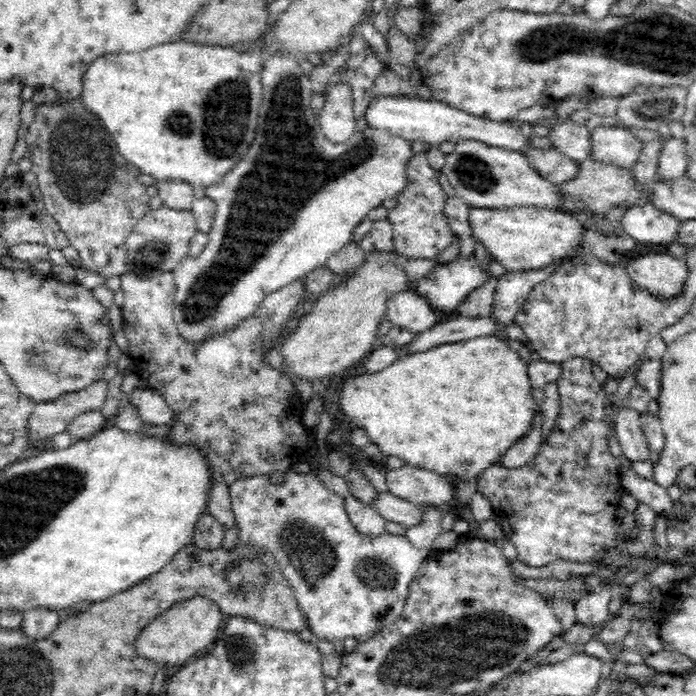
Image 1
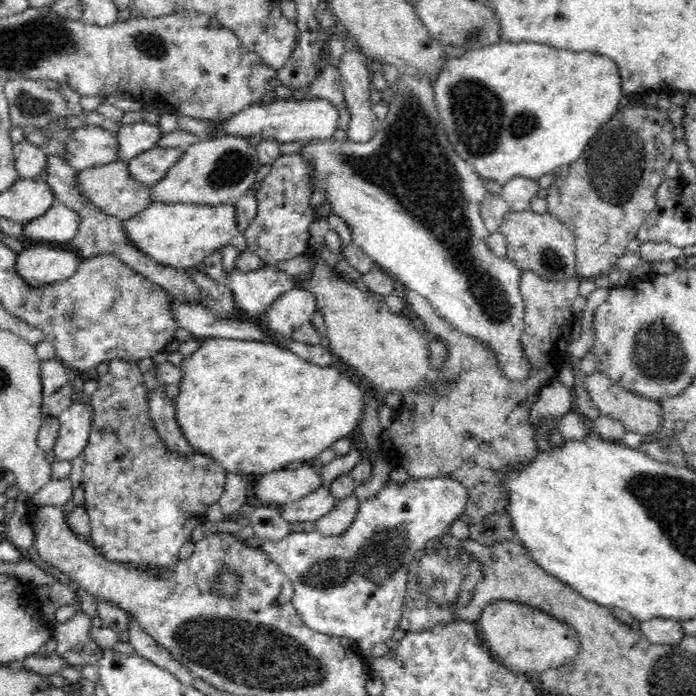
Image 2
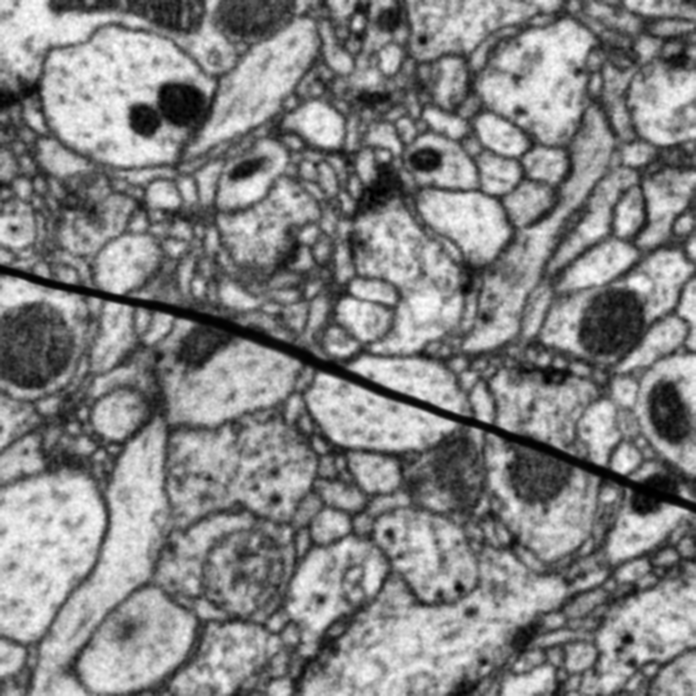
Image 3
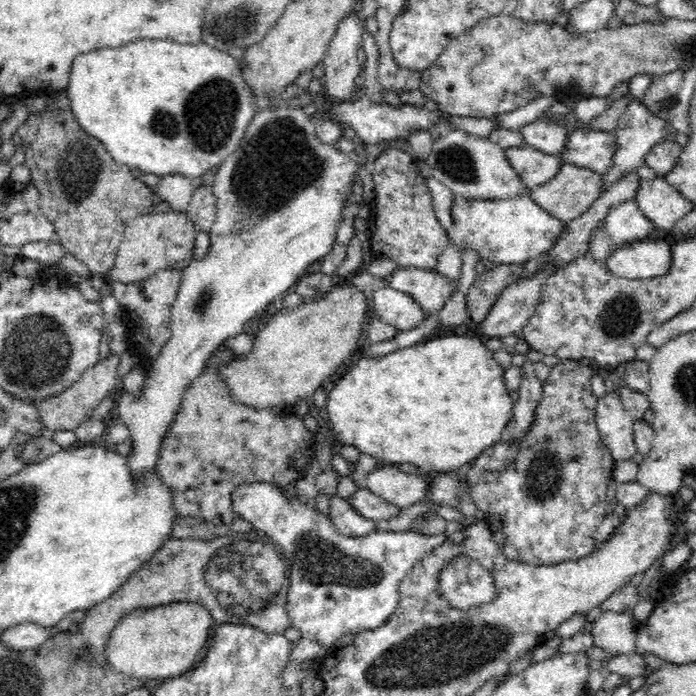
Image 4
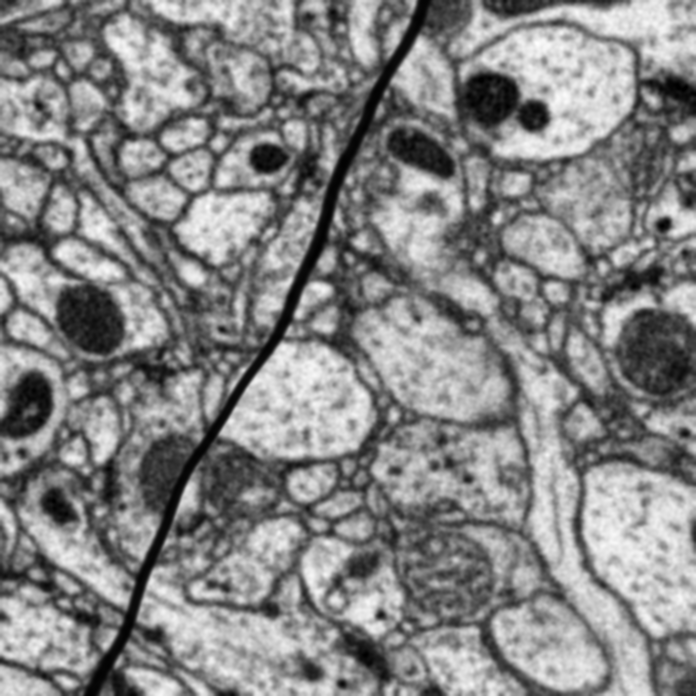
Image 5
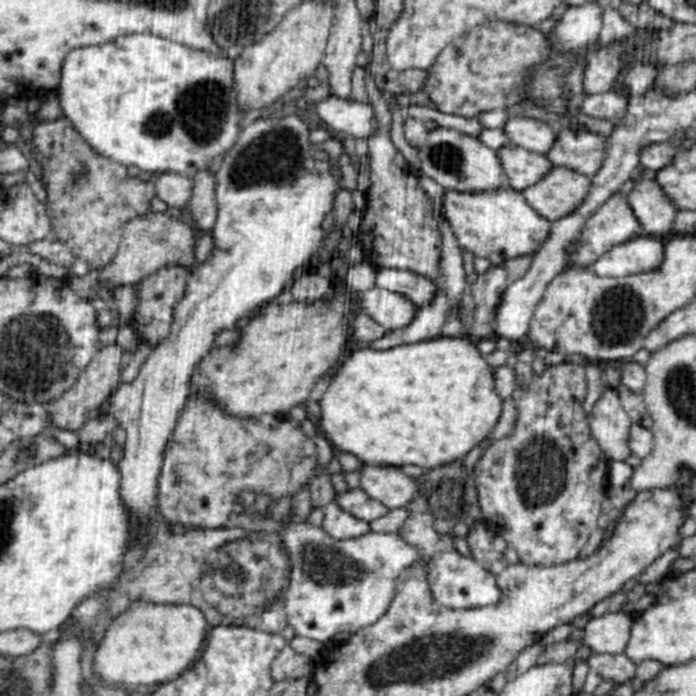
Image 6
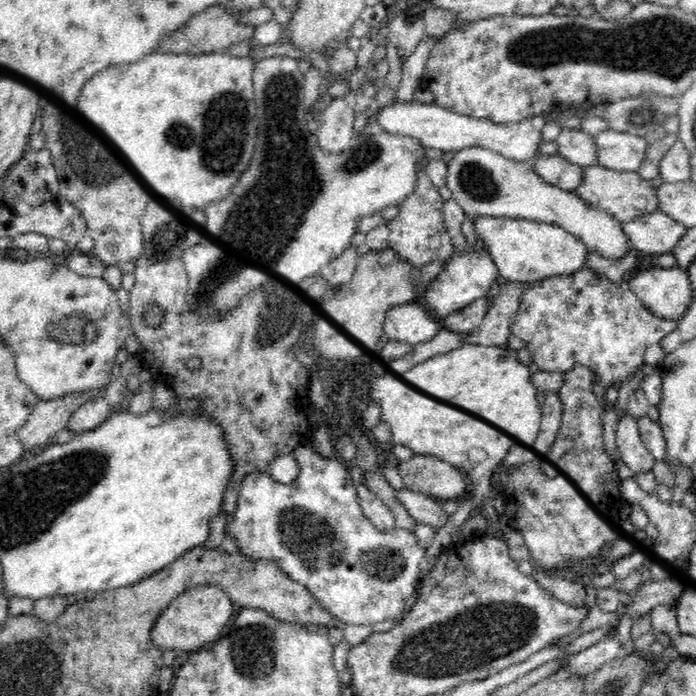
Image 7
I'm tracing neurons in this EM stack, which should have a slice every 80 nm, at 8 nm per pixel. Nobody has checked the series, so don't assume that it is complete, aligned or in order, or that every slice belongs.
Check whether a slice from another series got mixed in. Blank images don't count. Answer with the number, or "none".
none

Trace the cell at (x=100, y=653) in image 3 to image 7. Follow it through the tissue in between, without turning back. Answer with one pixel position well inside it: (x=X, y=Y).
(x=200, y=616)

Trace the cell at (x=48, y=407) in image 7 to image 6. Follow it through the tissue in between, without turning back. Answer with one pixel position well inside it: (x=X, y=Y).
(x=96, y=383)

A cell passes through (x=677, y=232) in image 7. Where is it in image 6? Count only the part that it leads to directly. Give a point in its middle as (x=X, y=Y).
(x=615, y=223)

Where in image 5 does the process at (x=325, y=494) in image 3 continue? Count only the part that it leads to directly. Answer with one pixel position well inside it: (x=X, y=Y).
(x=341, y=503)

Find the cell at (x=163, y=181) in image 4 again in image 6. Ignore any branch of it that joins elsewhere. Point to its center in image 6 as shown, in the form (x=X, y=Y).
(x=175, y=190)

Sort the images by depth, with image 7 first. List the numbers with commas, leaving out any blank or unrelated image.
7, 1, 2, 4, 6, 5, 3

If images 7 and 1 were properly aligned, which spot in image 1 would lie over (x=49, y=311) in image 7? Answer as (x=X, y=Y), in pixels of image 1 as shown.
(x=43, y=319)

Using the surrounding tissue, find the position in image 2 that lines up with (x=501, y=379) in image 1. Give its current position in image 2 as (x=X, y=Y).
(x=194, y=379)

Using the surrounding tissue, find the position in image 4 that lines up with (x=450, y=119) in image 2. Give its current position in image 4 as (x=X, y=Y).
(x=245, y=119)

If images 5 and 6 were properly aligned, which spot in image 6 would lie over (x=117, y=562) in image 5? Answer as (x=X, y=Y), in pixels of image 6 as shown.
(x=593, y=555)

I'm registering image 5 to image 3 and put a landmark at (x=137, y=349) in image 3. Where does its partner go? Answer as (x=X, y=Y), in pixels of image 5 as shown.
(x=556, y=357)

